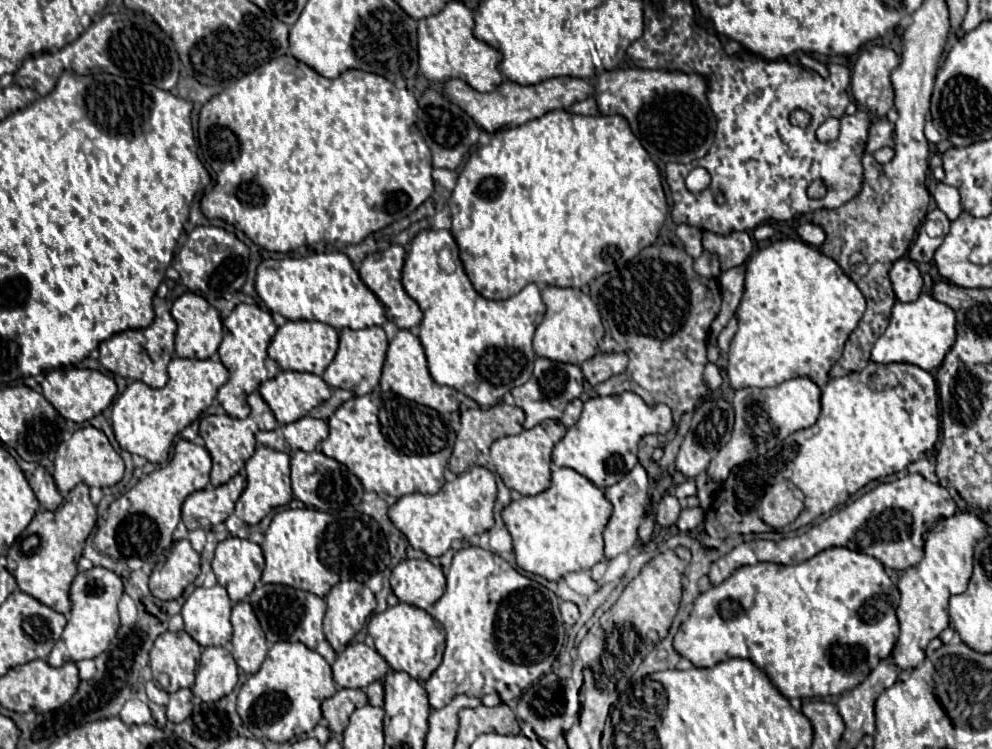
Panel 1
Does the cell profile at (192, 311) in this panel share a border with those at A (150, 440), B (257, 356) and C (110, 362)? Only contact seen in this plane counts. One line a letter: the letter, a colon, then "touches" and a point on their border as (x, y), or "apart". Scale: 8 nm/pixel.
A: touches (194, 358)
B: touches (222, 337)
C: touches (175, 330)

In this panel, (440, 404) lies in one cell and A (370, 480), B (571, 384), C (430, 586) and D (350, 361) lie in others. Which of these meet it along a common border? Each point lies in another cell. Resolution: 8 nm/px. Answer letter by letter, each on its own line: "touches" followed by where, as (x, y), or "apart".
A: touches (414, 401)
B: apart
C: apart
D: touches (383, 362)

